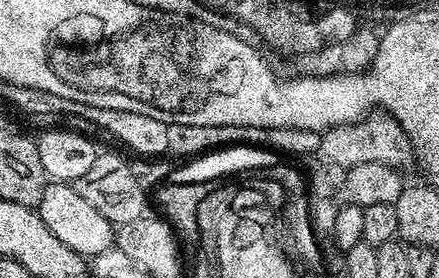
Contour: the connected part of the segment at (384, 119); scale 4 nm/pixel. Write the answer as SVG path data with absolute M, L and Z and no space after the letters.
M387 111L373 113L366 121L361 120L339 123L336 124L339 125L337 127L330 126L331 129L324 133L319 143L318 158L331 160L346 169L356 169L362 163L383 163L392 169L407 171L412 164L413 166L416 164L416 153L410 136L391 113Z

